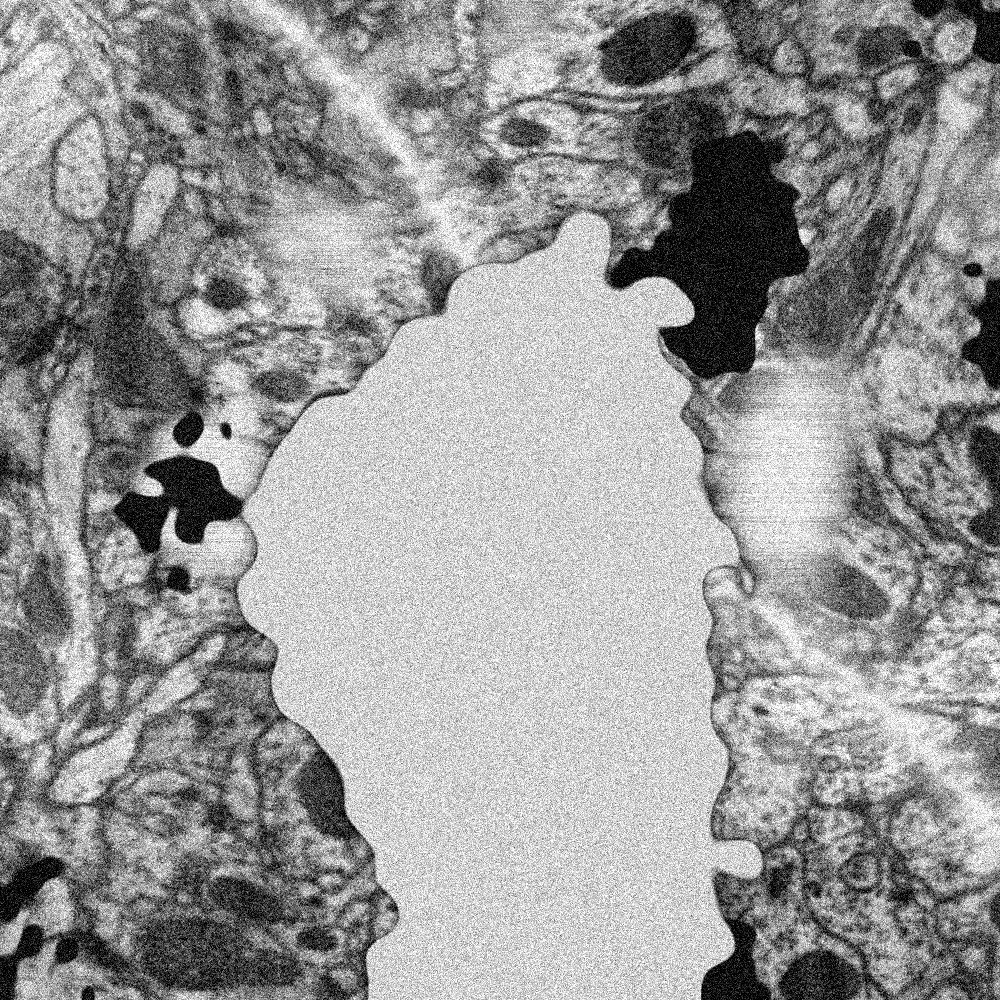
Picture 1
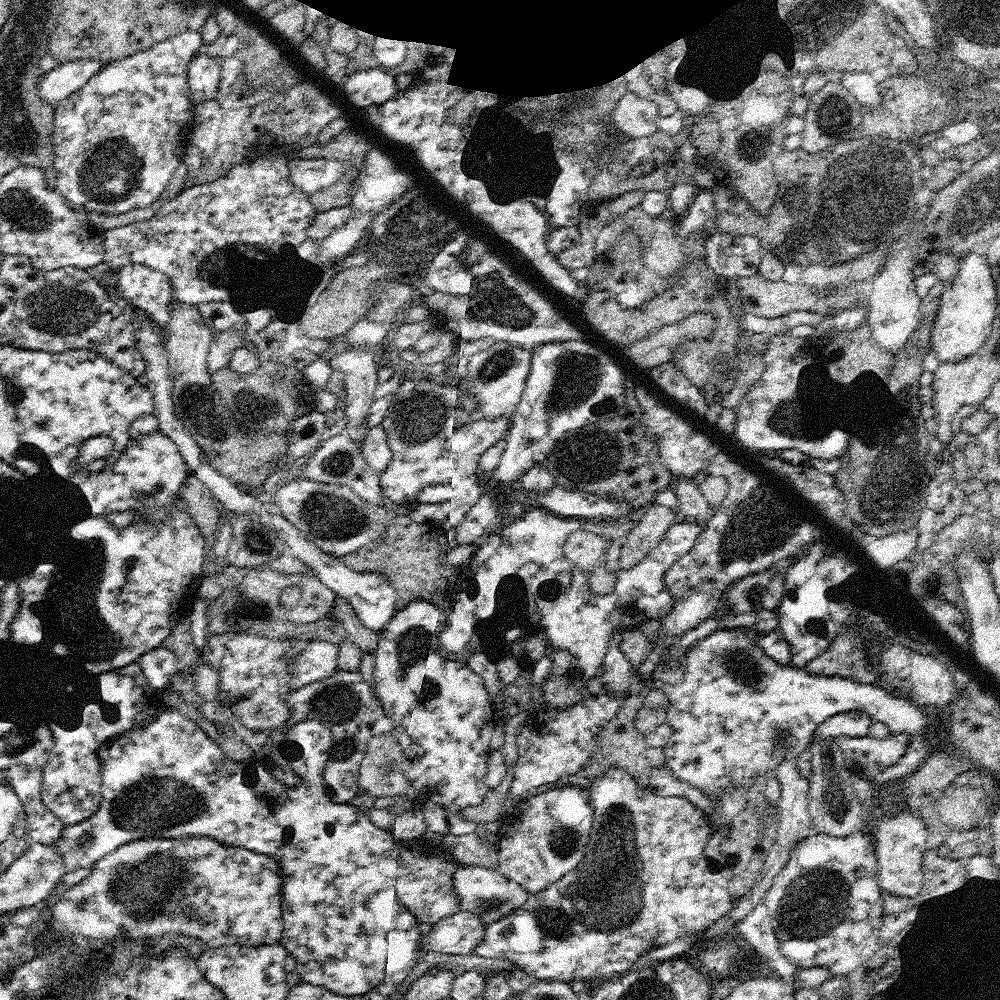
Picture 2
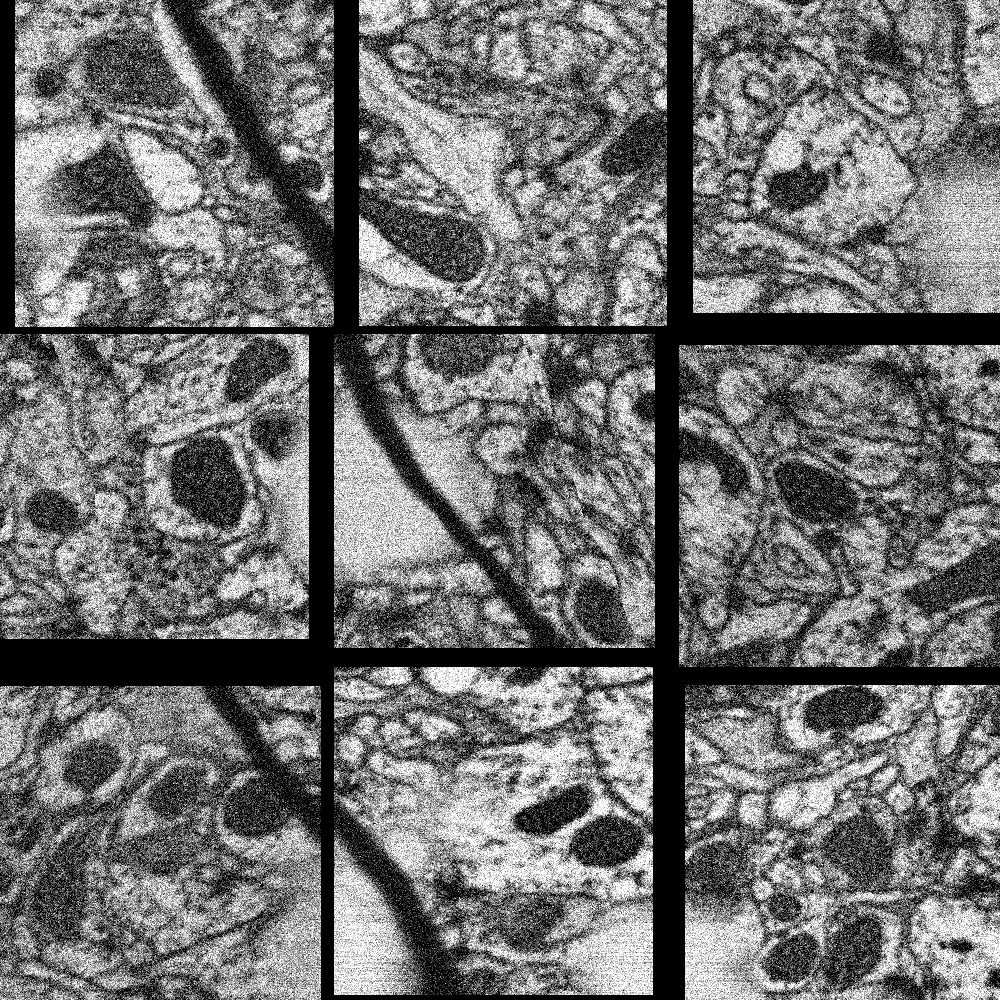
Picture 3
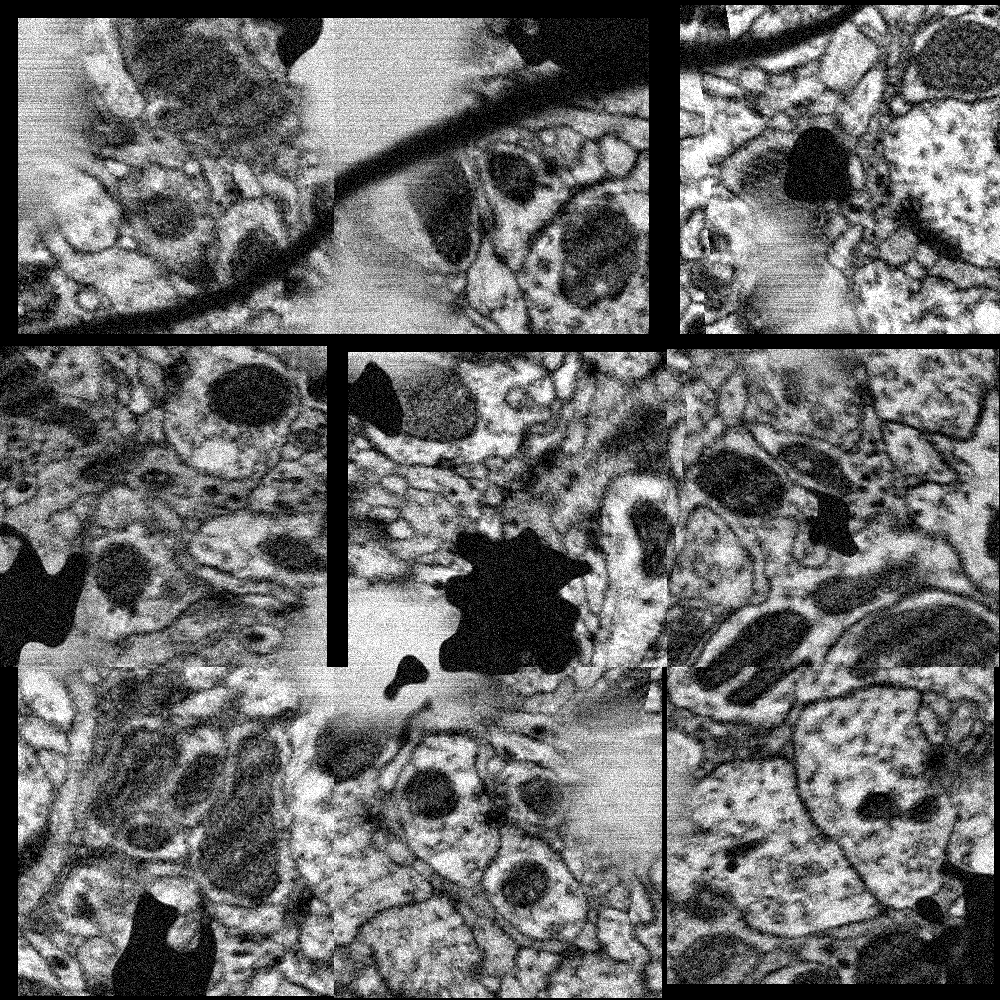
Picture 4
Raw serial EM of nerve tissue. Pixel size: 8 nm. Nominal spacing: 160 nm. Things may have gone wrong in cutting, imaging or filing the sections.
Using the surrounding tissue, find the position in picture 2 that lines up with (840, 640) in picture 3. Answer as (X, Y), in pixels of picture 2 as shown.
(355, 855)

